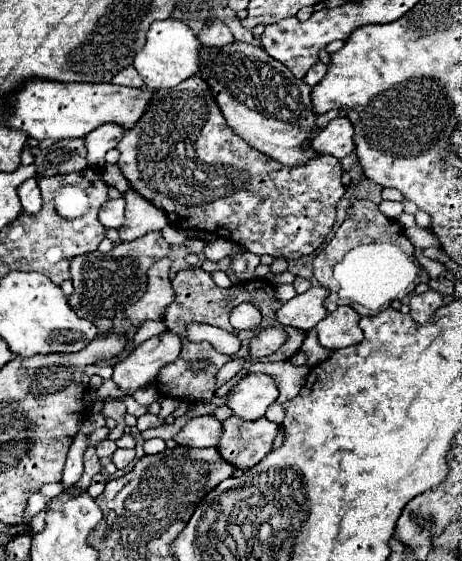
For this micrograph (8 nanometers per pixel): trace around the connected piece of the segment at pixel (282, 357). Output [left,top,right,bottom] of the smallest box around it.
[265,327,307,361]

